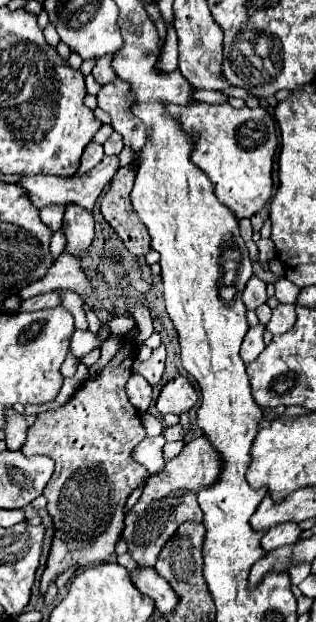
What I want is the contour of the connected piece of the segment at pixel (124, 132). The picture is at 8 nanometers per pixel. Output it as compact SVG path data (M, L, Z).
M114 79L112 83L104 85L98 93L98 107L102 111L108 111L110 125L116 133L122 135L124 145L130 147L134 153L134 159L130 161L132 169L138 169L138 155L146 143L146 127L132 113L132 105L136 105L136 99L130 91L130 83L124 83L122 79Z

